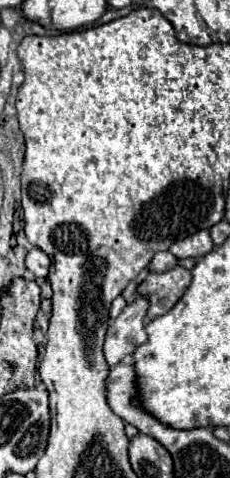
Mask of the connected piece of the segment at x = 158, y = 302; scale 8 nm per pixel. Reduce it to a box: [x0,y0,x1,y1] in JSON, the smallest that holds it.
[137,265,191,321]

